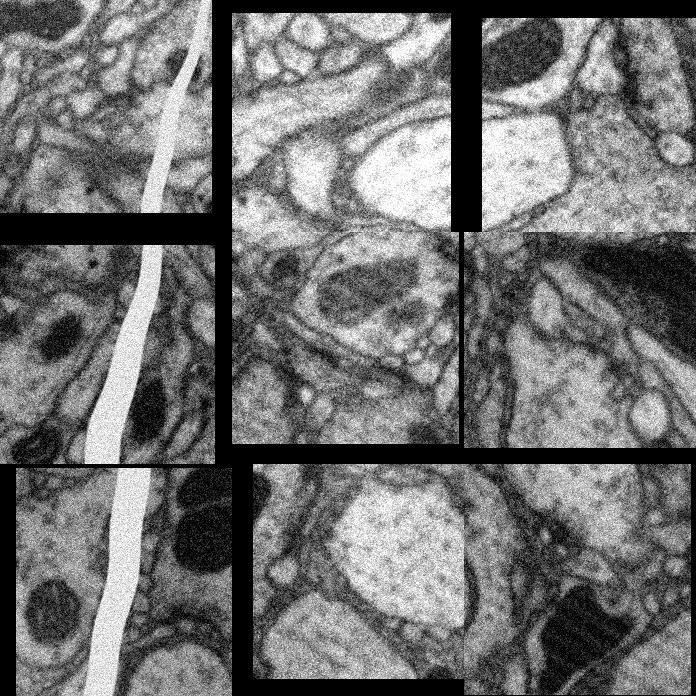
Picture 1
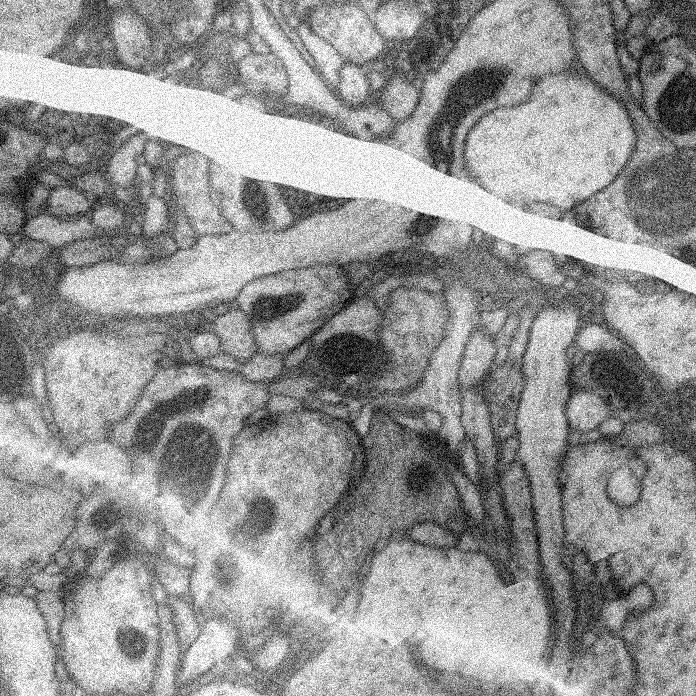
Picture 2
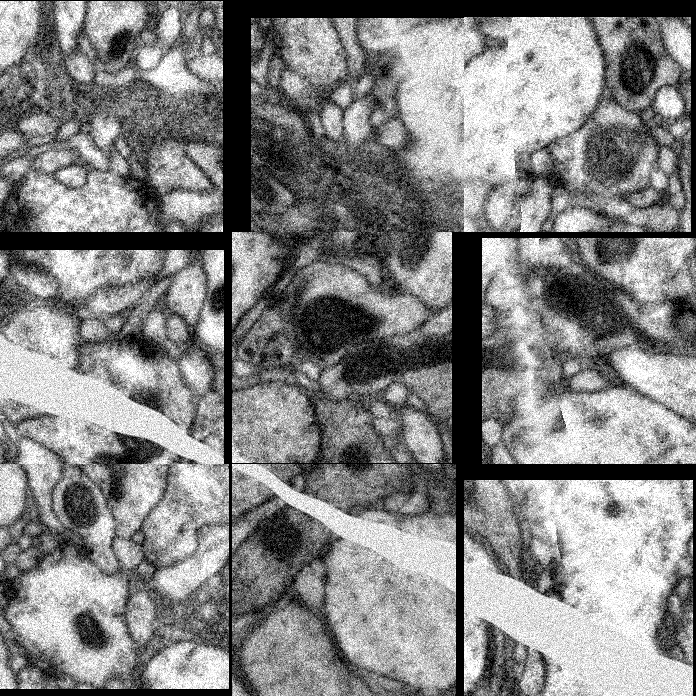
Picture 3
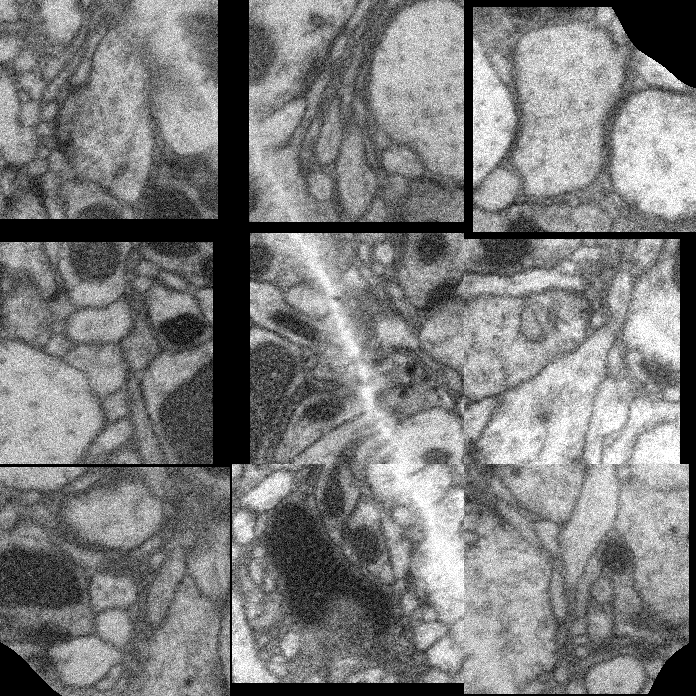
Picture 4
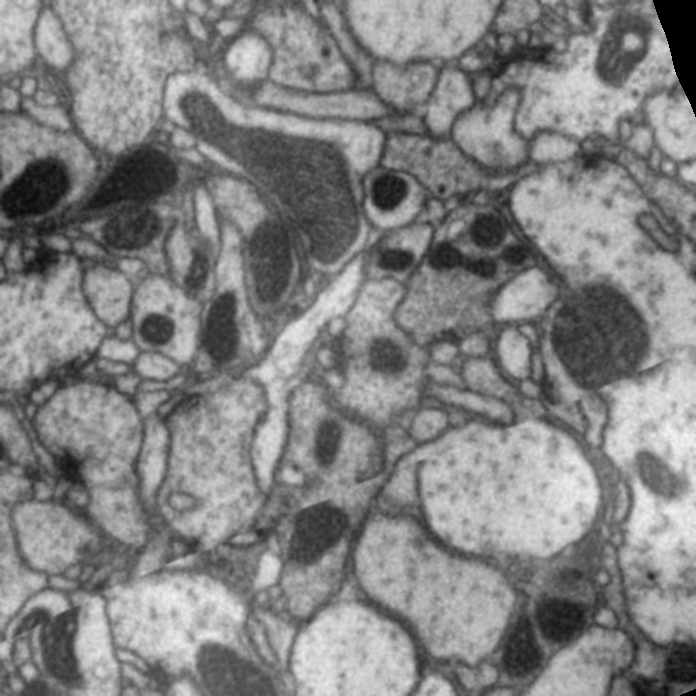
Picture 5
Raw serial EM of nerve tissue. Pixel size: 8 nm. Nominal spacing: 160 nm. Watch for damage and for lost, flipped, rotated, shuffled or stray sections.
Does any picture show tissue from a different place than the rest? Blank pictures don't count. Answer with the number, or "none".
none

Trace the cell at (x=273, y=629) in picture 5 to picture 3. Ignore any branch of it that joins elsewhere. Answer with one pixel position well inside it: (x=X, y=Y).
(x=120, y=441)

